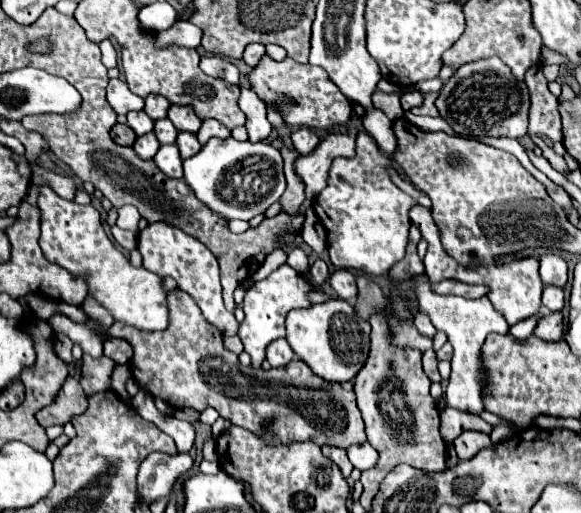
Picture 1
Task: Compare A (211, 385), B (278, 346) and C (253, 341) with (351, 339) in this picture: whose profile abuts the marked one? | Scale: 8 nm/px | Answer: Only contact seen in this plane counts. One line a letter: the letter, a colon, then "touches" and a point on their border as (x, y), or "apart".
A: touches (318, 374)
B: touches (290, 347)
C: touches (288, 312)

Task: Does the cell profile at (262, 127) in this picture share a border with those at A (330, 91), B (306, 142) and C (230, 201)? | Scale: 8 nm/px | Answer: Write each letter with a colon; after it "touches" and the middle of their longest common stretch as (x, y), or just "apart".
A: touches (258, 96)
B: apart
C: touches (256, 142)

